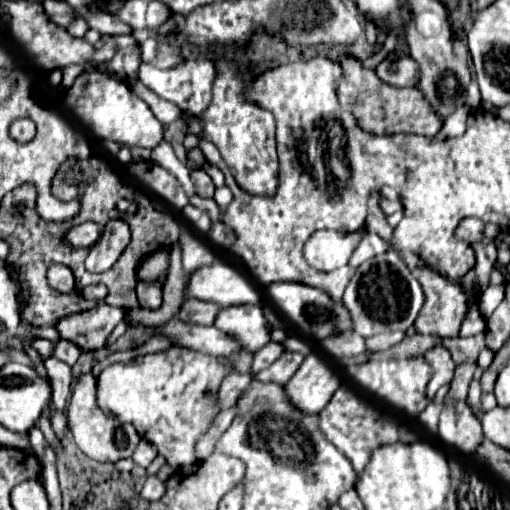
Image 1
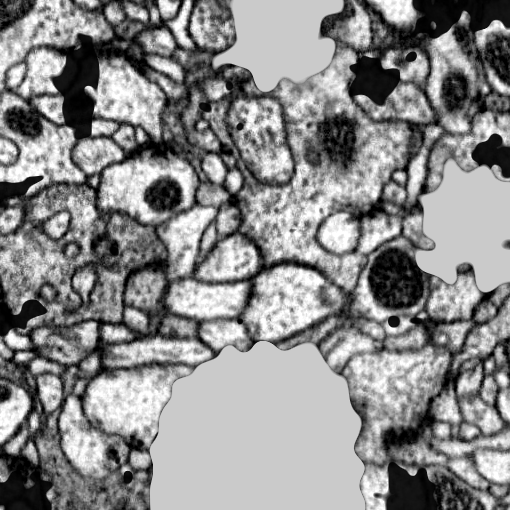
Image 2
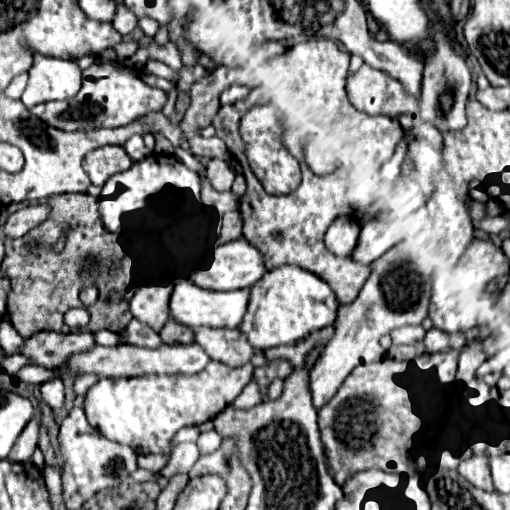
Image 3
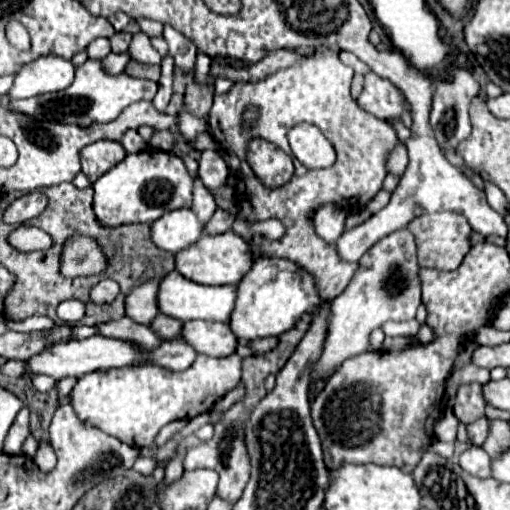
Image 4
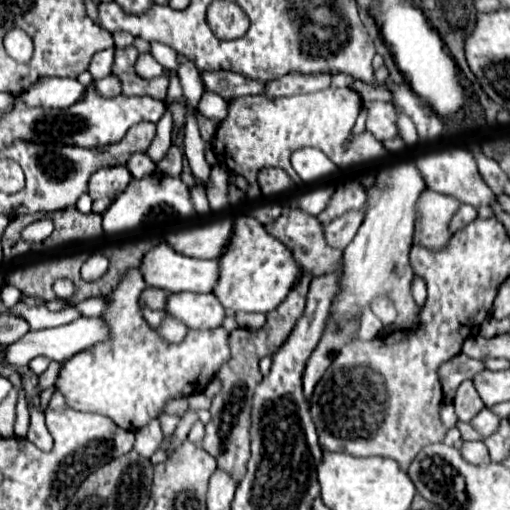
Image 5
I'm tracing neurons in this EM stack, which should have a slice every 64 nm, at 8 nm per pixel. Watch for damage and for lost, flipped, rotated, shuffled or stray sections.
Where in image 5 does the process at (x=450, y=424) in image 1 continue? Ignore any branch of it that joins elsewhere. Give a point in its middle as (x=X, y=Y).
(x=499, y=445)

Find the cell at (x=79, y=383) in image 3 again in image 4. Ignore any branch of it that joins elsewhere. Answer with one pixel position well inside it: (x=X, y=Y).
(x=64, y=387)

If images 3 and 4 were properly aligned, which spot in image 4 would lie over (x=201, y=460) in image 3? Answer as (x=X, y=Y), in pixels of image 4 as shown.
(x=195, y=453)

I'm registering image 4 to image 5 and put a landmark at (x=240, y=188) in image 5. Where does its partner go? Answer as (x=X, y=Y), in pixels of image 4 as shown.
(x=234, y=165)

